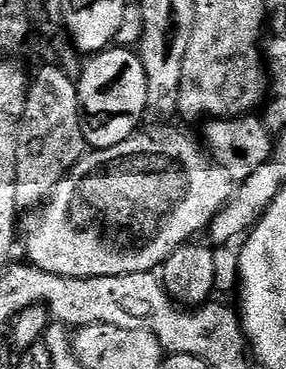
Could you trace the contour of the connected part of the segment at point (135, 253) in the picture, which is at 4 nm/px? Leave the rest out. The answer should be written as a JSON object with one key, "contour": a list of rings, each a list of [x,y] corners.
{"contour":[[[159,123],[163,125],[155,125],[152,129],[147,129],[148,127],[140,128],[138,133],[133,134],[129,139],[125,139],[125,143],[117,143],[117,147],[109,147],[108,149],[96,149],[94,151],[88,152],[86,156],[83,156],[81,160],[74,166],[67,174],[64,175],[64,178],[61,179],[59,184],[56,186],[56,189],[53,190],[52,195],[46,201],[46,204],[42,206],[42,209],[39,212],[36,212],[31,222],[27,225],[27,257],[26,260],[30,264],[34,265],[36,269],[41,271],[47,271],[53,275],[59,275],[61,277],[72,277],[73,279],[93,279],[94,277],[104,277],[105,275],[133,275],[134,273],[149,273],[155,270],[158,270],[165,263],[165,259],[169,259],[169,255],[173,255],[173,251],[177,251],[177,247],[188,244],[192,240],[191,237],[194,233],[199,233],[208,228],[212,219],[214,219],[217,214],[227,206],[232,197],[235,196],[237,192],[236,182],[232,181],[231,174],[227,172],[226,169],[220,167],[220,165],[215,164],[214,160],[204,150],[201,148],[200,142],[190,137],[187,133],[182,133],[179,129],[174,129],[173,126],[167,125],[171,123]]]}

